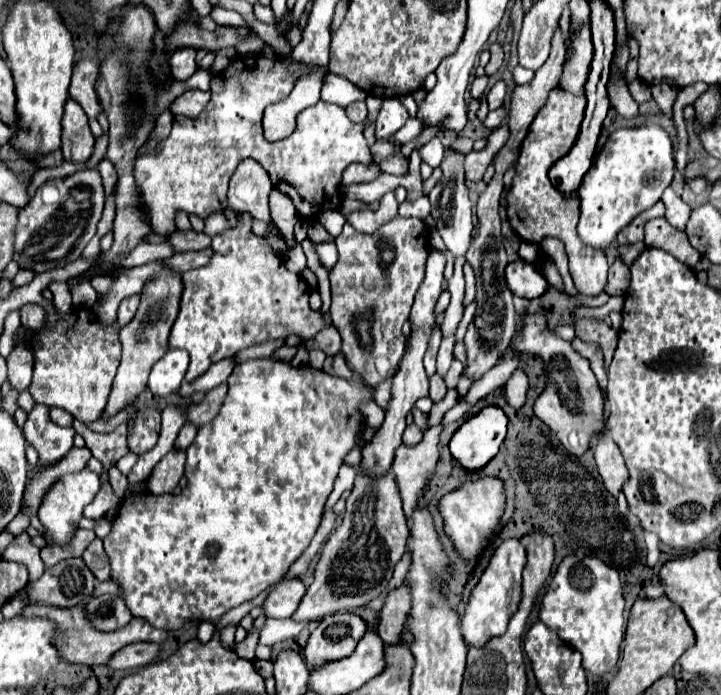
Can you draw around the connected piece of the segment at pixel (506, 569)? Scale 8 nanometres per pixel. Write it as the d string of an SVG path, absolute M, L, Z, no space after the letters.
M506 539L492 555L480 581L472 589L466 613L462 617L464 641L472 647L482 647L488 639L504 635L510 617L518 611L518 593L522 587L522 569L526 565L526 549L518 539Z

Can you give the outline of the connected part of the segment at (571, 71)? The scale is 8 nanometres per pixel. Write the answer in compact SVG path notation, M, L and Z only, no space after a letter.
M582 25L578 33L570 29L570 55L566 55L566 61L564 61L560 87L568 89L570 93L580 93L588 79L592 55L594 55L594 49L590 41L590 27Z

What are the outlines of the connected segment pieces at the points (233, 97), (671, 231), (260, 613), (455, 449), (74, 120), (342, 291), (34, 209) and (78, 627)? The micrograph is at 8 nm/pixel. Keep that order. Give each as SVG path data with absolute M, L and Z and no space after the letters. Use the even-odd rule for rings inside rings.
M262 53L254 57L236 57L220 75L216 75L210 81L212 99L206 105L206 109L200 113L200 117L188 119L184 115L174 115L170 135L164 141L160 141L154 153L138 157L134 167L134 177L142 191L142 199L144 199L144 205L150 217L150 227L154 233L174 233L176 231L174 219L178 211L184 211L188 215L198 215L202 221L212 213L224 213L228 219L228 229L236 227L240 213L228 207L226 191L228 191L232 171L236 169L236 163L240 163L242 159L254 159L262 163L262 167L268 171L272 179L274 189L278 189L280 193L292 199L302 219L316 219L316 215L322 213L324 209L340 207L338 187L340 187L344 169L350 163L364 163L364 165L372 163L370 149L362 135L364 131L362 123L352 123L340 105L320 101L298 115L296 131L288 139L270 143L262 135L262 113L266 105L286 99L298 79L298 73L300 71L292 71L288 63L282 63L282 59L278 57L266 57Z
M650 219L646 223L646 237L644 237L646 247L656 247L664 249L688 267L694 267L696 261L700 259L700 253L694 251L694 247L688 243L686 233L680 229L672 227L666 223L666 219Z
M290 579L290 581L280 581L270 595L266 597L264 605L256 607L250 611L254 619L258 617L274 617L274 619L288 619L294 615L296 607L300 605L302 597L306 593L306 587L300 579Z
M486 407L470 417L450 439L450 453L456 465L466 471L480 471L496 457L504 437L508 419L498 407Z
M68 99L62 117L62 157L74 165L84 165L94 151L94 135L88 127L88 117L76 101Z
M396 215L396 219L388 221L372 235L358 233L346 223L334 241L340 259L330 271L332 325L342 335L342 355L348 359L352 371L368 387L376 389L382 379L392 379L404 355L406 337L402 333L402 325L408 319L414 295L424 281L428 227L422 219ZM376 361L384 361L384 377L376 367Z
M84 169L70 177L54 179L50 183L52 187L58 189L58 203L44 203L42 191L38 189L36 195L30 199L30 203L18 211L18 225L14 231L14 261L18 261L20 269L30 269L34 273L44 273L78 259L84 247L88 245L88 241L96 235L96 225L104 209L104 189L102 189L100 173L96 169Z
M84 603L80 607L74 609L60 609L60 607L50 607L50 605L32 605L32 607L24 607L22 611L24 617L46 617L46 619L54 619L56 627L60 627L60 635L56 635L56 643L60 647L60 657L68 663L76 663L76 665L86 665L86 667L94 667L94 665L106 665L108 659L122 649L124 645L130 643L138 643L138 641L150 641L150 643L162 643L166 637L166 631L154 629L146 619L132 619L126 627L116 629L112 633L102 633L96 631L84 615Z

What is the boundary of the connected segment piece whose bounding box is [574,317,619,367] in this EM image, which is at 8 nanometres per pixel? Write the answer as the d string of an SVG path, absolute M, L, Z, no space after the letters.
M580 317L574 319L574 329L576 329L578 339L582 339L586 343L596 343L602 347L602 351L606 355L604 367L608 367L612 361L612 355L616 351L616 345L618 345L618 330L612 329L600 319L580 319Z

